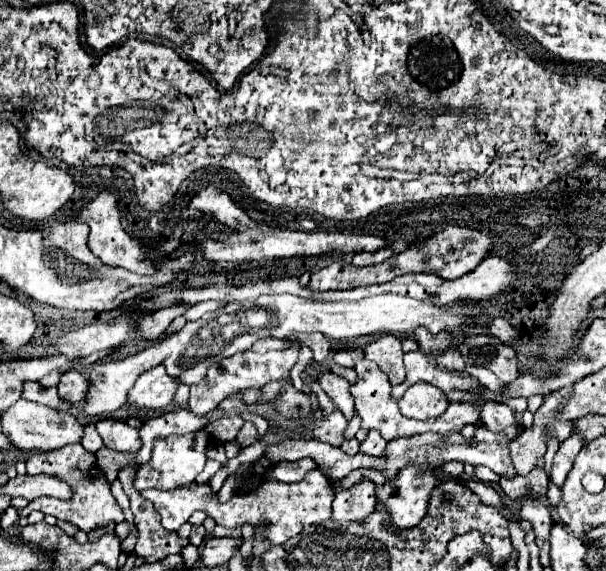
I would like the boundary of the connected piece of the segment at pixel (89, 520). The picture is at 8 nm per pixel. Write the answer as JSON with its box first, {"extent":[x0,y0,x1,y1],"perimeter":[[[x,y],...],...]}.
{"extent":[19,443,123,533],"perimeter":[[[79,443],[77,445],[67,445],[63,449],[57,449],[57,451],[35,451],[27,457],[27,473],[29,475],[37,475],[37,473],[47,473],[47,475],[57,475],[61,477],[63,481],[69,481],[73,485],[73,499],[67,503],[67,501],[59,501],[55,497],[39,497],[35,501],[31,501],[25,509],[19,509],[19,517],[27,517],[31,511],[43,511],[47,515],[55,515],[57,519],[63,519],[63,521],[69,521],[73,525],[77,525],[81,531],[89,533],[91,529],[95,527],[101,527],[109,521],[123,521],[123,511],[121,507],[117,505],[115,497],[111,495],[109,491],[109,485],[105,485],[105,479],[93,471],[93,461],[95,461],[95,455],[85,451]]]}

